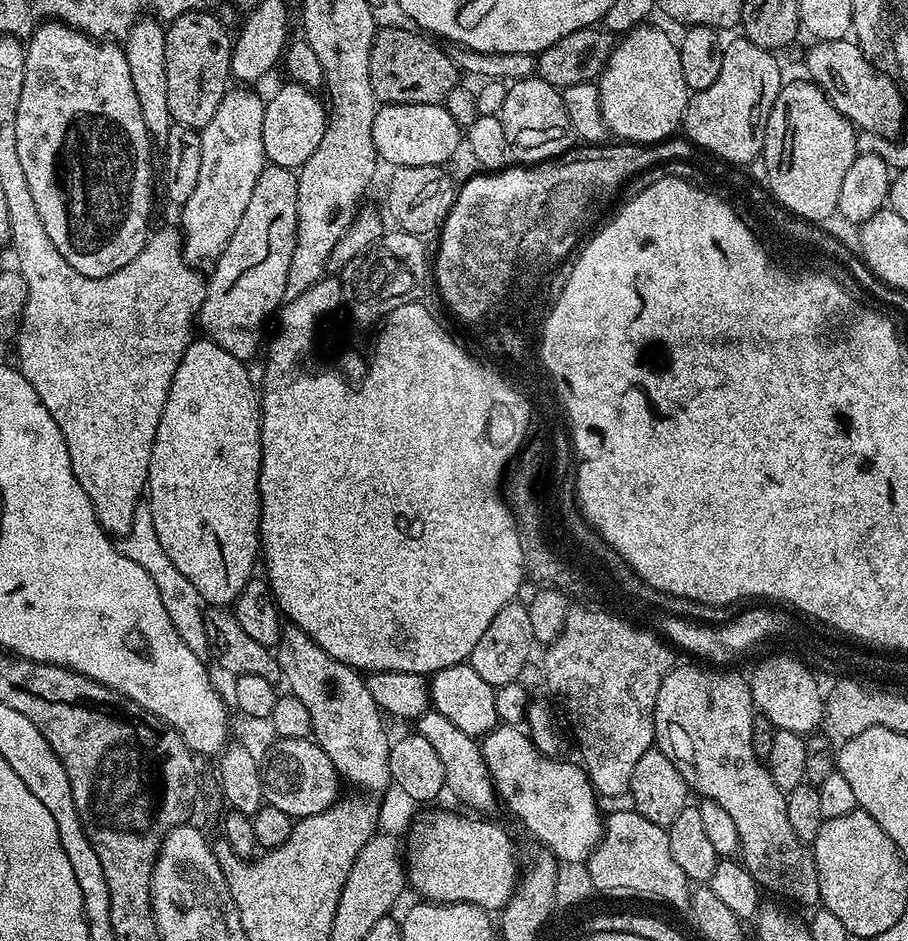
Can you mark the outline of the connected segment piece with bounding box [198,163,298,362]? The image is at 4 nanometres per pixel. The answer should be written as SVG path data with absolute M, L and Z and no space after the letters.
M265 163L258 182L254 182L254 194L250 194L250 206L238 222L238 230L229 238L228 245L214 262L216 268L212 277L207 277L206 298L200 307L199 327L204 327L203 335L213 340L224 350L234 354L234 358L245 362L260 348L260 339L264 336L264 323L268 315L275 313L286 300L286 273L290 271L290 258L294 254L296 227L298 226L298 182L297 173L290 168Z

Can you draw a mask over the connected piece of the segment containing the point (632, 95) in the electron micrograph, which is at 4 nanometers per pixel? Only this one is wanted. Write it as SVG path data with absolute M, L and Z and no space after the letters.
M652 22L638 25L634 30L623 33L613 47L608 64L598 77L600 89L600 109L605 129L612 132L617 141L630 144L658 144L673 135L672 132L684 122L684 111L688 105L690 90L686 86L686 78L682 78L682 62L680 49L675 39L671 40Z

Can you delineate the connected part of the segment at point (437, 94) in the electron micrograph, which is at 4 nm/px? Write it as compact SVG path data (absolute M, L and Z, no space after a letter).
M381 27L377 31L370 50L370 86L374 86L380 104L443 104L446 94L450 94L450 90L461 83L462 73L439 43L411 27L408 28Z

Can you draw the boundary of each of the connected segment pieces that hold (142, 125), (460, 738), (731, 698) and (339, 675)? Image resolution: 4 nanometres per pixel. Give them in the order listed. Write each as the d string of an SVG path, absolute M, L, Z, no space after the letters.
M49 20L39 24L27 37L26 78L22 78L22 99L18 102L18 159L22 162L22 174L30 186L30 195L34 197L34 206L38 209L38 218L50 234L50 242L58 246L58 254L70 262L78 274L90 278L106 278L114 270L122 270L130 258L144 249L144 243L150 235L148 223L152 220L152 148L154 141L148 135L146 122L142 122L142 109L138 107L138 97L134 95L134 82L130 82L130 66L126 66L123 47L116 42L101 42L87 36L77 28L61 24L59 20Z
M434 710L424 712L414 722L415 735L426 738L434 750L438 750L438 758L442 758L442 770L447 791L453 792L468 809L476 814L488 814L492 807L497 807L498 797L492 786L490 770L486 770L486 762L480 753L480 745L470 734L458 730L450 718L442 718Z
M684 664L681 668L680 665L673 667L666 674L654 706L655 747L674 762L678 774L682 774L695 795L697 792L698 797L713 800L730 814L740 839L739 859L765 893L773 892L776 895L773 897L785 896L800 904L819 905L818 870L812 861L809 845L802 843L798 834L794 834L794 826L790 826L790 818L786 818L786 794L776 785L751 746L752 685L736 672L715 672L715 667L704 667Z
M289 623L281 627L280 640L275 646L279 675L288 683L287 691L306 706L310 714L312 736L326 758L334 762L341 781L357 784L364 792L384 792L392 784L388 765L390 735L384 729L385 717L370 698L365 677L338 658L330 658L310 634Z

